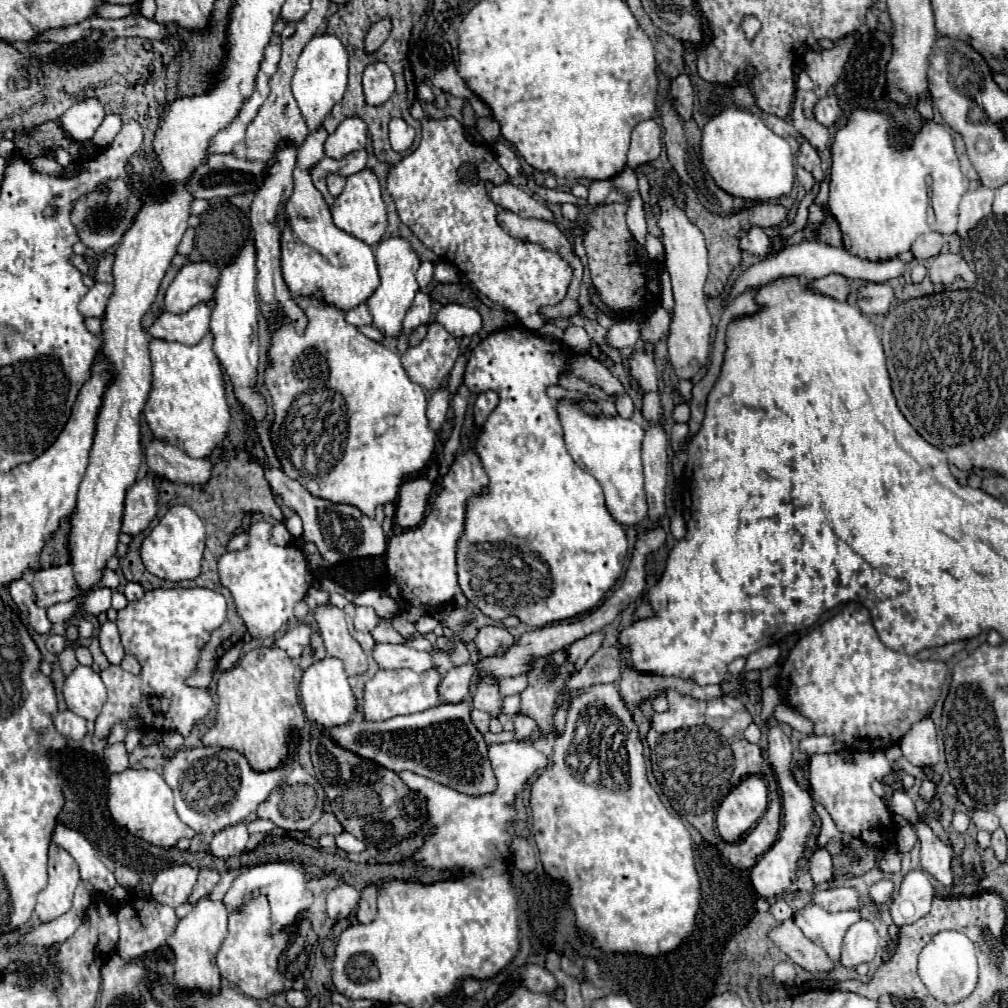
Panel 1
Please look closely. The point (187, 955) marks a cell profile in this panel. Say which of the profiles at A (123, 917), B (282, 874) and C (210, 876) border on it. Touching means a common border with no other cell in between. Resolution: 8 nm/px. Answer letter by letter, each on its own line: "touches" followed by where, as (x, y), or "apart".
A: touches (171, 932)
B: touches (226, 905)
C: touches (201, 897)

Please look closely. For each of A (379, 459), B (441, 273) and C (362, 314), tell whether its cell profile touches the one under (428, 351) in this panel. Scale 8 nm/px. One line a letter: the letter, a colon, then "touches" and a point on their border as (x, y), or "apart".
A: touches (409, 378)
B: apart
C: apart

